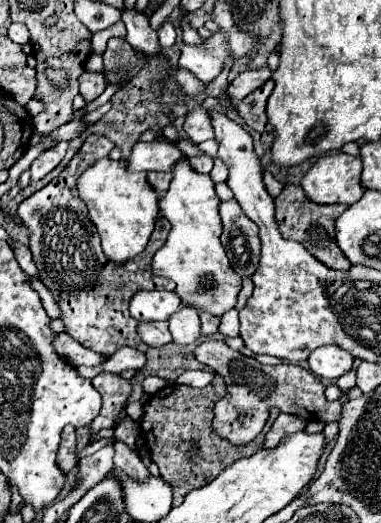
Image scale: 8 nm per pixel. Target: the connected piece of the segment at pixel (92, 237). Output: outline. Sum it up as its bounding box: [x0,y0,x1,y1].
[17,135,175,357]

